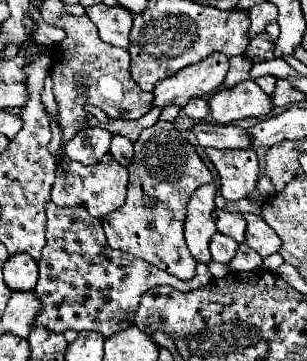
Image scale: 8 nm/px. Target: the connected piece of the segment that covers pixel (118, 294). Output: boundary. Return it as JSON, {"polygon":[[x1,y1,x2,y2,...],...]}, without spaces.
{"polygon":[[48,202,46,214,46,246,38,262,40,278,32,290,40,300,40,312,36,314,32,328,46,328,52,332,96,330,104,336,112,336,114,332,134,324,134,312,146,290,170,284,180,292,190,292,212,280,208,264,204,262,198,262,194,278,184,282,164,270,158,270,142,258,110,250,102,222,98,218,90,218,84,208,58,208]]}

